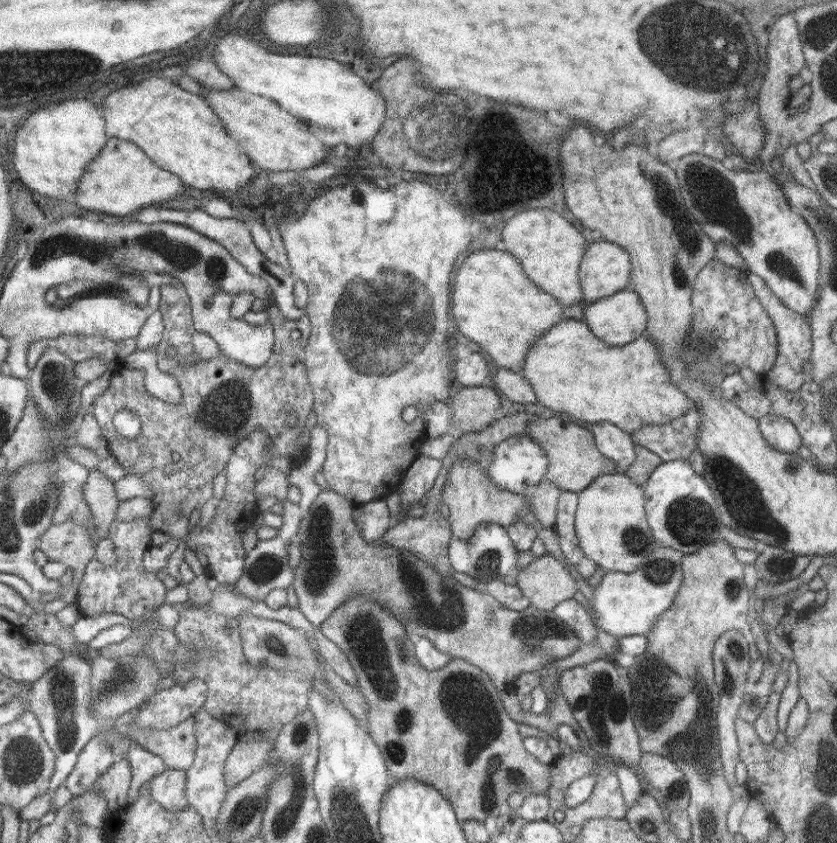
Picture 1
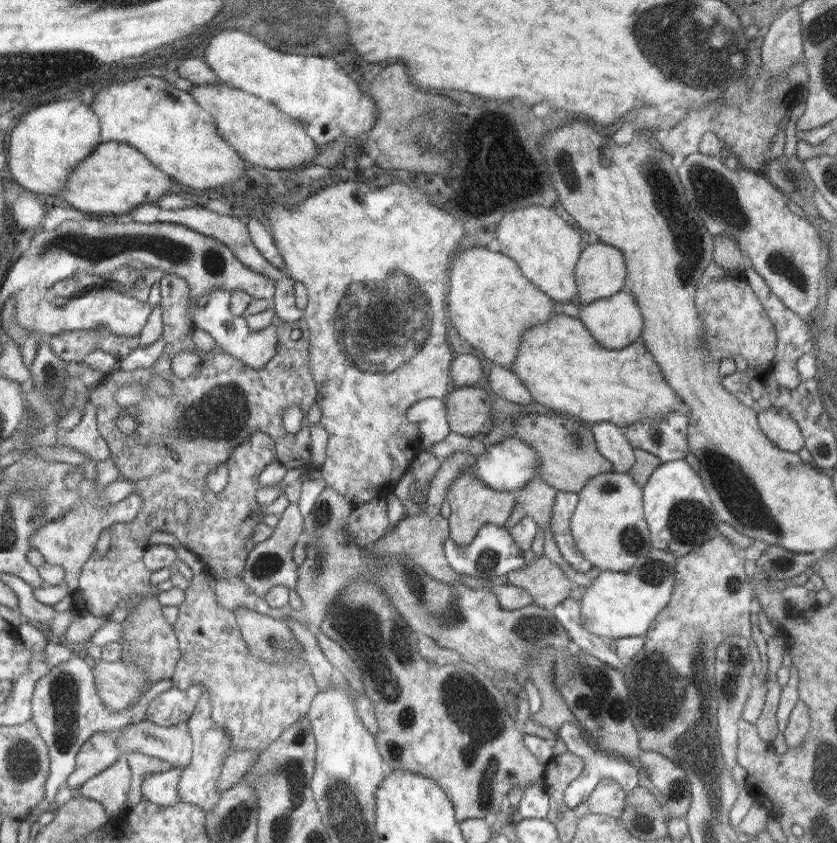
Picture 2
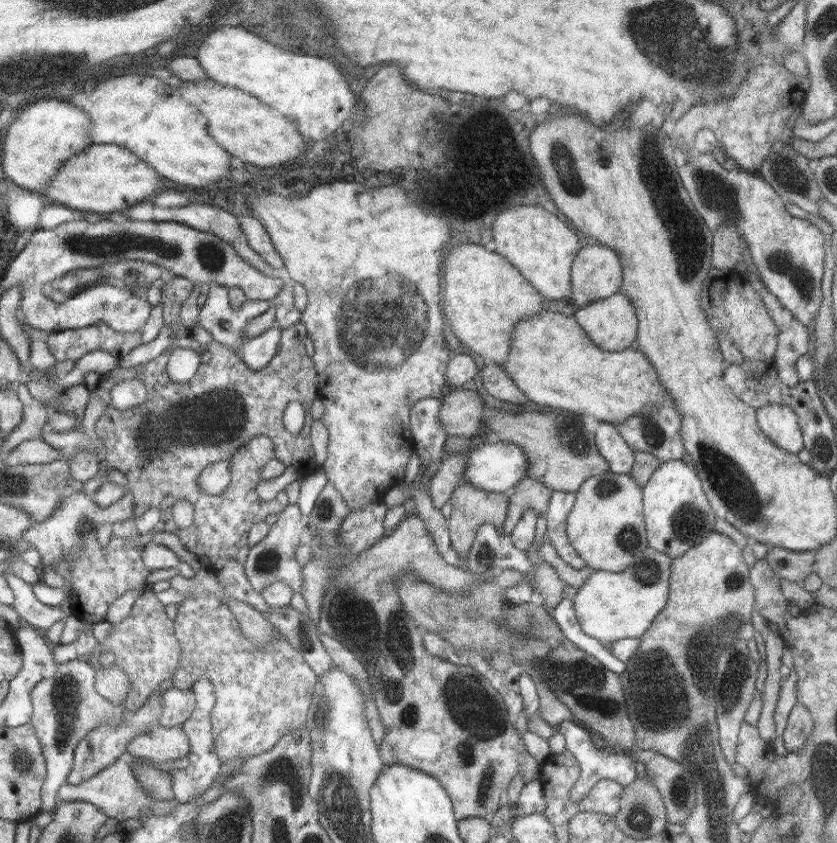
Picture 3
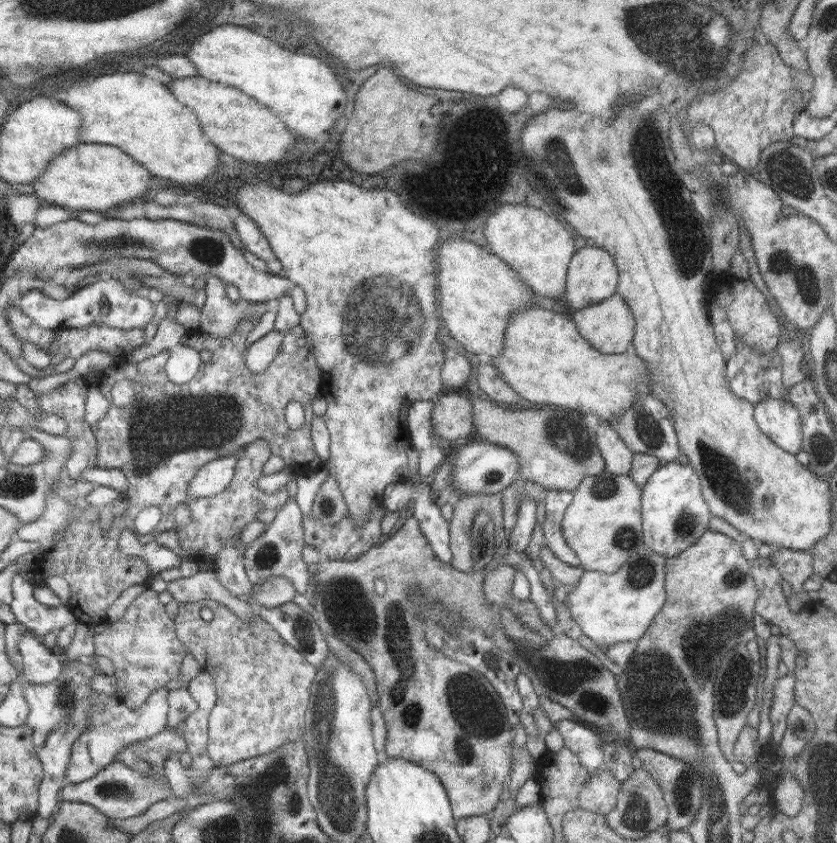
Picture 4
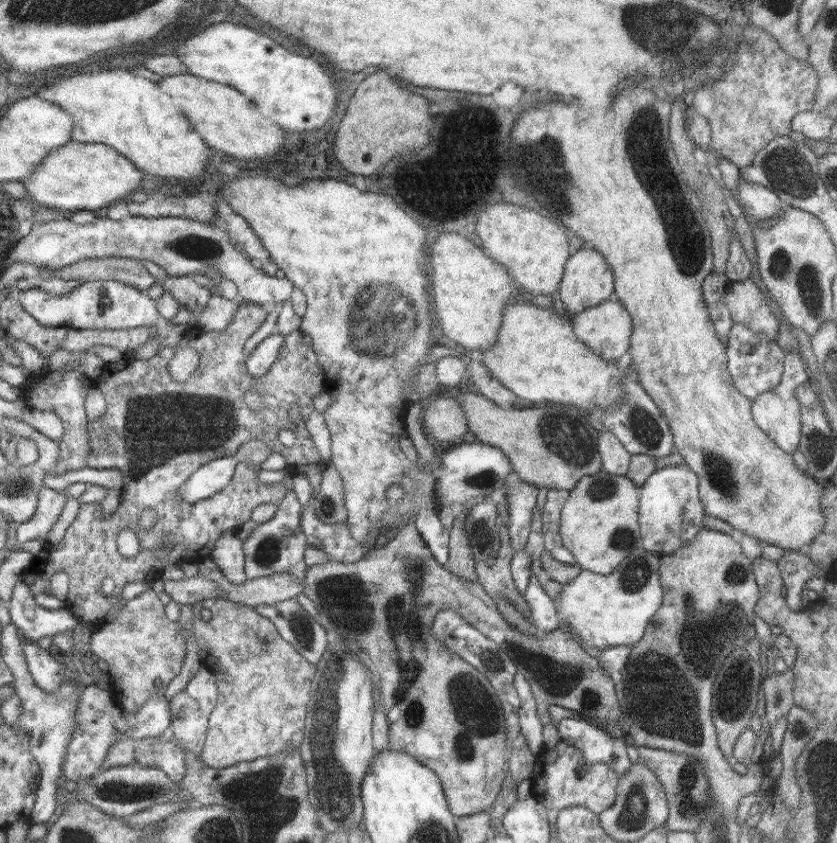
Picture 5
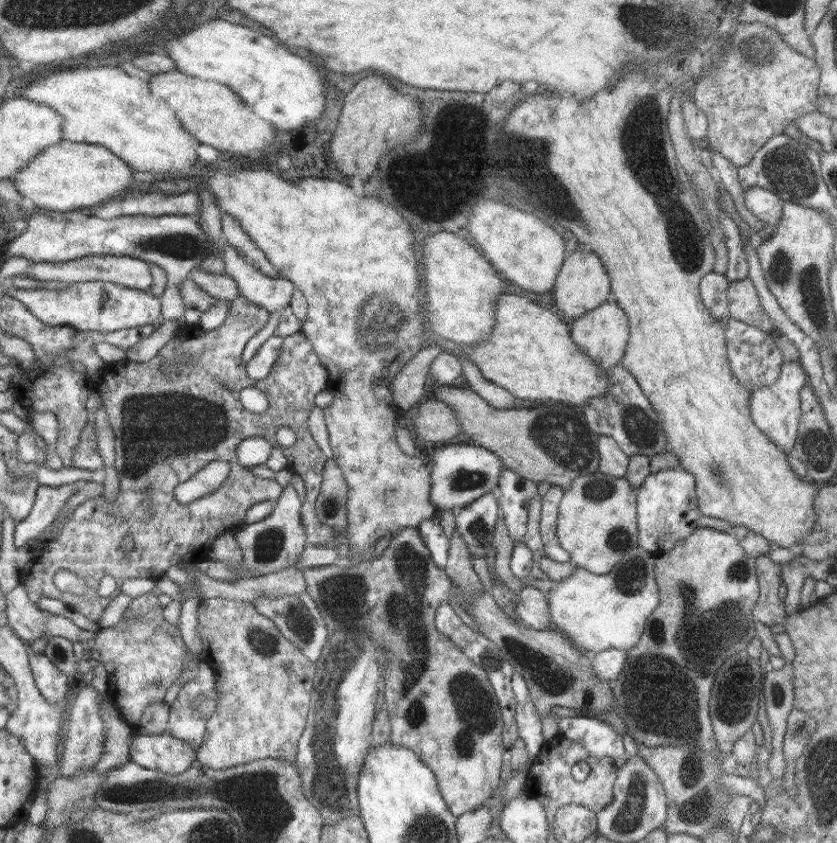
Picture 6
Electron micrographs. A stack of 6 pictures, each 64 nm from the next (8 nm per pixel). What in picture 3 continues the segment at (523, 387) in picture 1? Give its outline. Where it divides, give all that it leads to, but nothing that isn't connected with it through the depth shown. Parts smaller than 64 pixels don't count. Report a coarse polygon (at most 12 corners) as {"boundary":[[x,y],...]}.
{"boundary":[[501,364],[479,372],[483,388],[493,398],[521,404],[529,400],[505,374]]}

